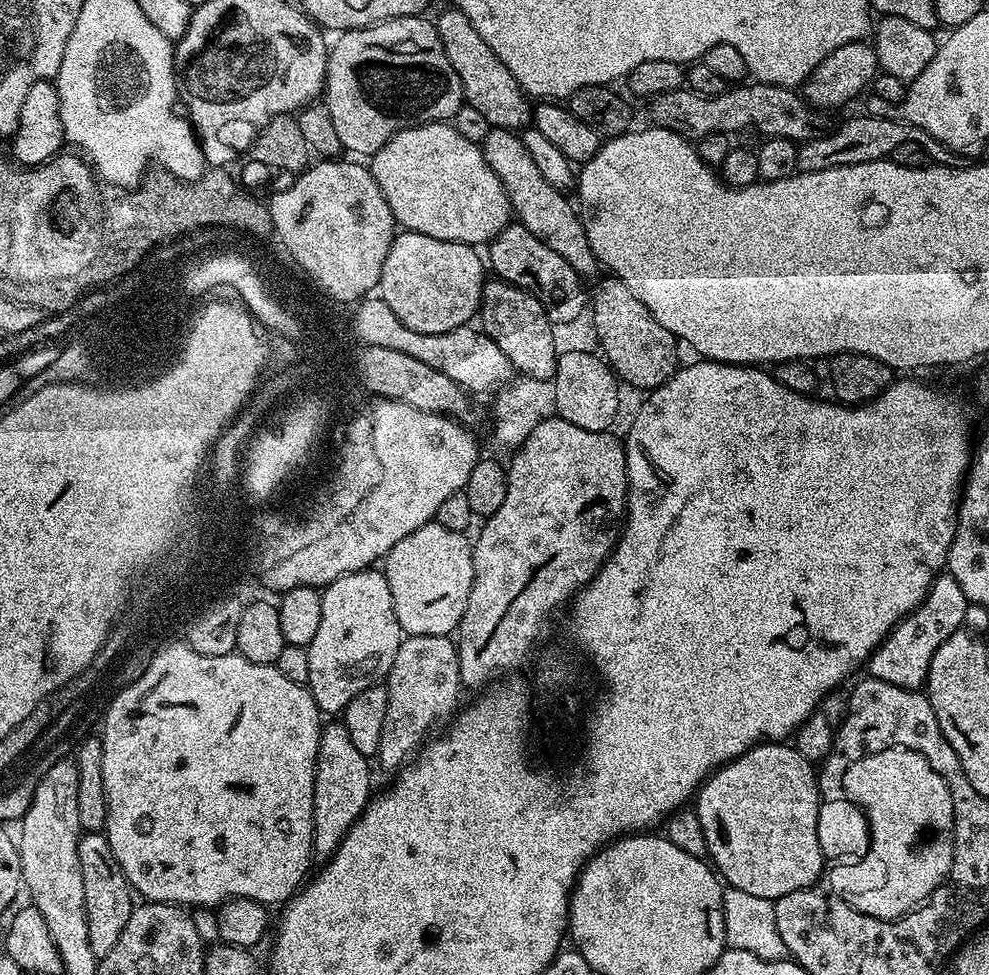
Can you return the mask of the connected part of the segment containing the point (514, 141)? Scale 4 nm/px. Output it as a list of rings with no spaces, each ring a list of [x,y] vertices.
[[[489,127],[483,144],[480,145],[482,154],[486,158],[486,166],[498,174],[498,182],[506,190],[506,198],[512,207],[512,215],[538,242],[546,242],[554,254],[566,258],[570,266],[574,266],[576,273],[582,278],[588,278],[598,269],[598,261],[590,242],[586,238],[584,221],[577,205],[568,201],[569,197],[565,193],[554,190],[546,178],[542,178],[542,173],[538,171],[538,166],[530,159],[530,153],[524,145],[523,135],[517,134],[510,128]]]

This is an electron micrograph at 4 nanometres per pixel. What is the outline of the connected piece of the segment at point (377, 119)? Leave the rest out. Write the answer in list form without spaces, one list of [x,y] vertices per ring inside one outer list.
[[[403,16],[393,20],[384,20],[381,24],[372,24],[368,28],[355,28],[349,32],[339,33],[333,40],[336,41],[331,41],[330,44],[328,73],[324,79],[323,95],[325,97],[328,96],[326,107],[330,118],[334,122],[334,131],[336,131],[340,139],[340,147],[345,153],[353,152],[353,154],[348,153],[353,157],[371,158],[378,150],[382,150],[382,146],[386,146],[386,142],[390,142],[390,138],[394,138],[394,134],[398,134],[407,128],[413,128],[415,124],[438,124],[451,121],[459,108],[465,103],[462,82],[458,78],[454,66],[450,66],[450,58],[446,58],[446,50],[442,50],[442,42],[438,38],[438,30],[431,19],[428,20],[424,16]]]

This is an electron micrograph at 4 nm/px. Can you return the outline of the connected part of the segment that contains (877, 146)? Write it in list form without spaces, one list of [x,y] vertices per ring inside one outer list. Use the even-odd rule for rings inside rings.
[[[867,114],[852,116],[844,120],[840,125],[833,127],[822,136],[815,136],[812,140],[803,141],[796,150],[796,167],[802,172],[813,172],[814,170],[826,170],[834,166],[846,166],[847,164],[861,164],[862,162],[874,162],[875,160],[887,160],[891,157],[901,142],[918,142],[922,146],[925,157],[933,165],[945,168],[955,168],[958,164],[957,153],[953,152],[942,142],[935,140],[926,130],[916,128],[913,124],[897,118],[878,118]]]

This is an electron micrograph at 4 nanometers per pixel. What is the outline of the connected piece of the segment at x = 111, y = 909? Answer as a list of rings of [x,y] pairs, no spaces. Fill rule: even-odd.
[[[103,831],[84,832],[78,846],[78,862],[82,866],[82,894],[84,895],[84,909],[86,910],[86,930],[90,934],[90,946],[97,958],[110,954],[122,935],[126,921],[130,919],[134,907],[134,893],[128,887],[128,880],[122,874],[114,854],[110,850],[110,842]]]

